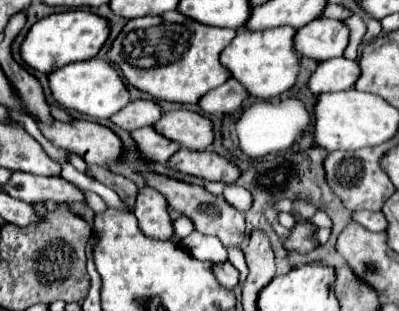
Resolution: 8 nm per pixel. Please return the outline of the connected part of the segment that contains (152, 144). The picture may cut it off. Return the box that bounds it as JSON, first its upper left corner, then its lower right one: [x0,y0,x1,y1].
[131,127,179,163]

